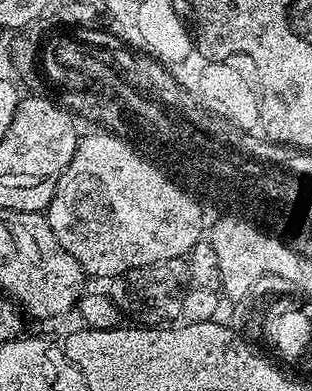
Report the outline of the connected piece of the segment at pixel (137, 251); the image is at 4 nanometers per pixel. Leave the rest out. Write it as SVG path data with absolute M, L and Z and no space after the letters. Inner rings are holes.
M111 134L81 136L68 166L68 173L58 179L46 216L54 235L58 235L58 243L78 259L89 278L111 279L134 267L146 267L175 257L187 258L200 229L196 205L169 185L160 173L153 172L149 164L133 156L130 146L114 141Z

